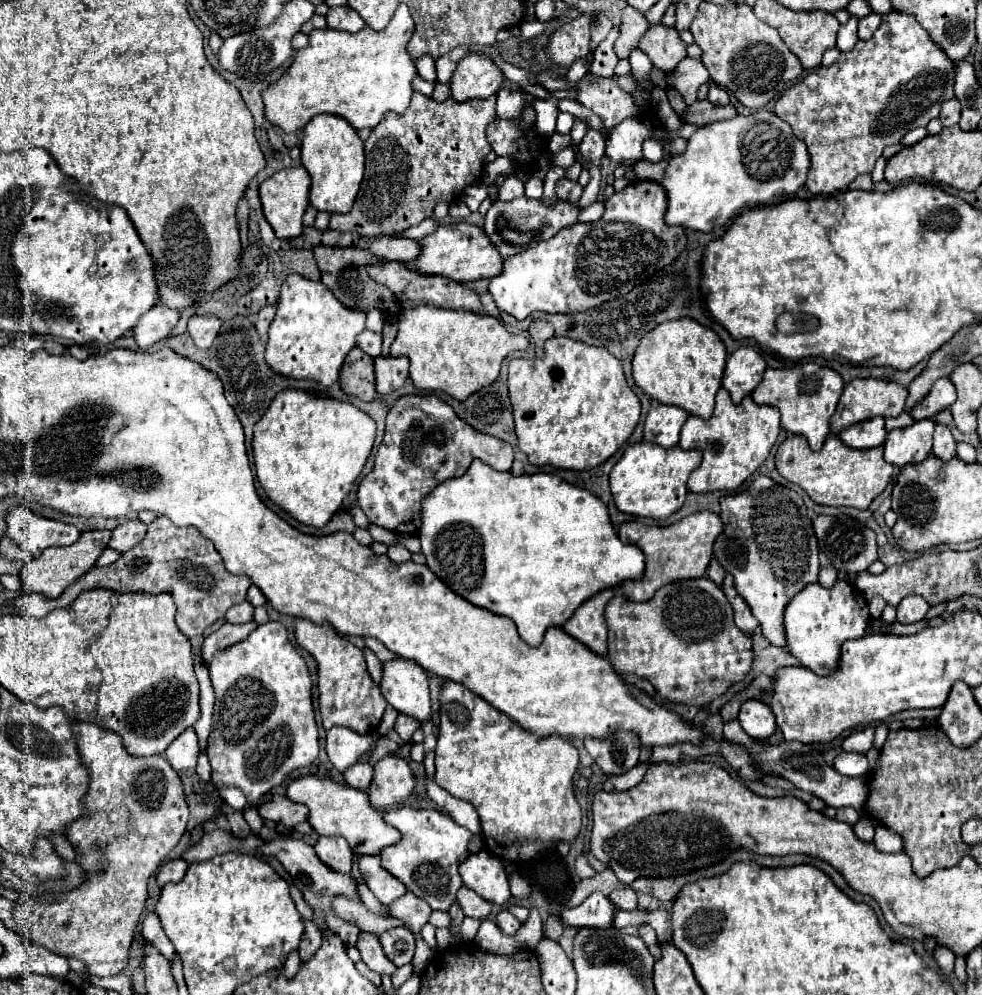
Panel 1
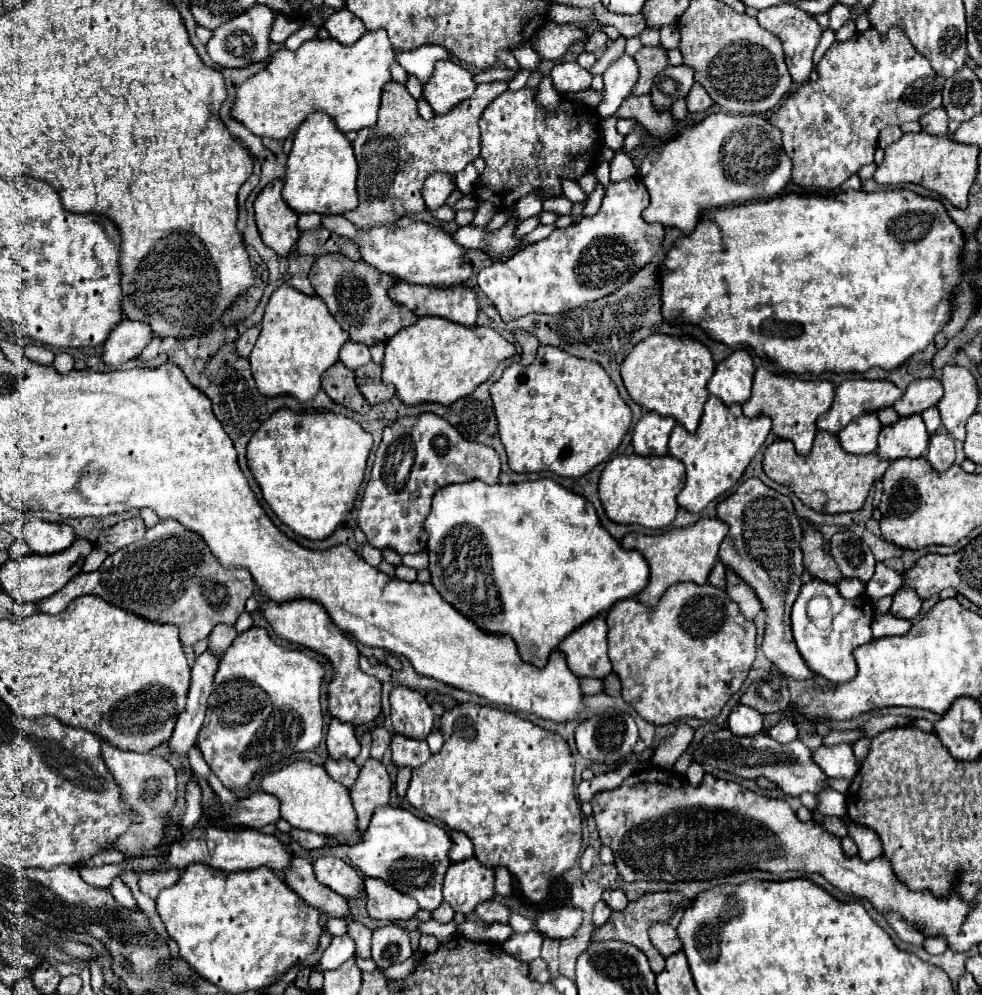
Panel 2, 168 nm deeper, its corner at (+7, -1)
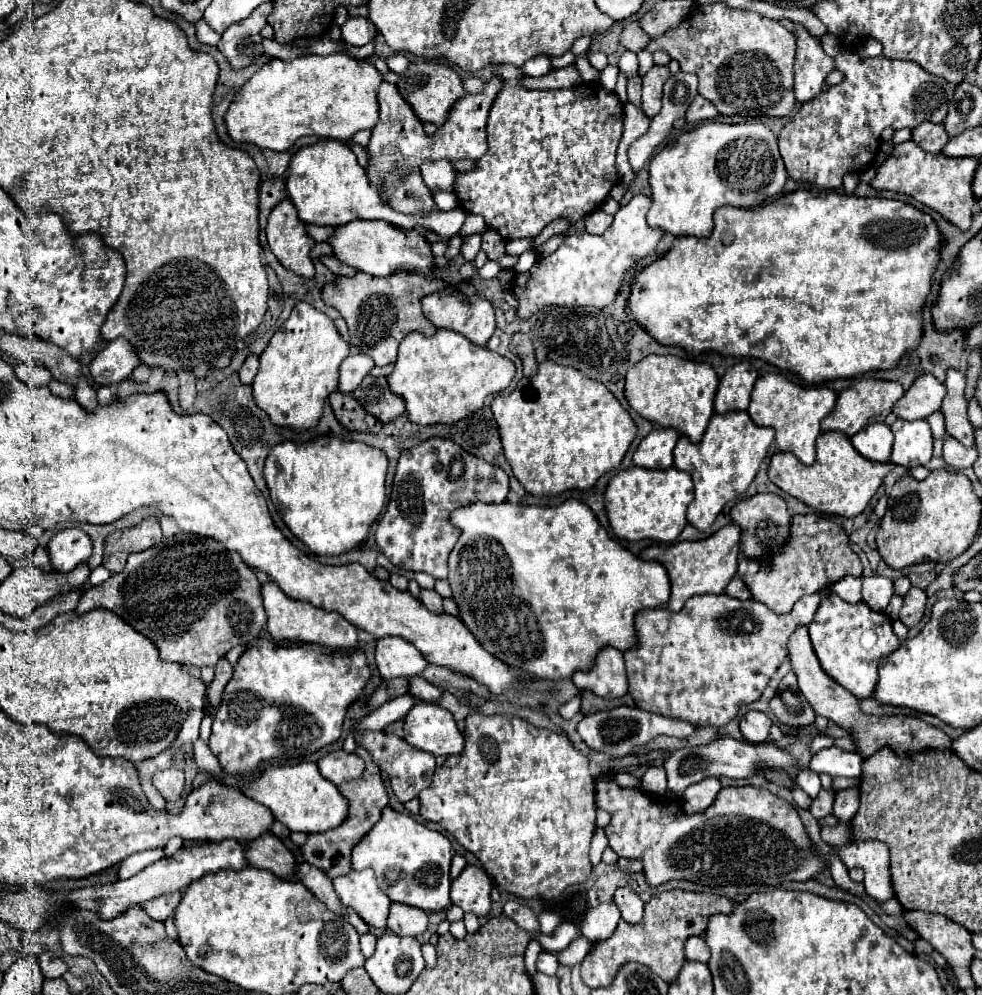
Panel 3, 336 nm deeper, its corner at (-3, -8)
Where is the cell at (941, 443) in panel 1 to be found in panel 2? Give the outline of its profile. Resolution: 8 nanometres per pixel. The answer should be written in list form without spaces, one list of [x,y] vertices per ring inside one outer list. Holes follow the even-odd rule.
[[[936,432],[930,438],[930,450],[928,450],[926,460],[938,472],[944,472],[944,470],[948,470],[954,464],[954,456],[956,456],[956,452],[954,452],[954,440],[946,432]]]

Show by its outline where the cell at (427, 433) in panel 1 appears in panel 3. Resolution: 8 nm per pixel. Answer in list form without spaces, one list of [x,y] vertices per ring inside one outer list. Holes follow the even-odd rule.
[[[430,437],[402,451],[392,481],[390,501],[374,535],[376,543],[394,567],[404,571],[426,571],[432,577],[444,579],[448,575],[448,553],[460,535],[460,531],[448,523],[450,513],[474,501],[502,503],[508,491],[508,475],[498,465],[466,453],[450,439]]]

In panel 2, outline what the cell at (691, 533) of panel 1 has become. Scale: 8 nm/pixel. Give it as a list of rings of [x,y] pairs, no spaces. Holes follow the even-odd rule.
[[[702,518],[692,526],[672,528],[656,536],[626,534],[622,546],[630,550],[638,550],[650,564],[650,582],[646,590],[640,592],[638,600],[644,602],[646,606],[656,606],[662,594],[676,582],[696,582],[700,586],[706,584],[710,570],[718,562],[718,548],[726,534],[728,534],[728,524],[724,524],[718,518]]]

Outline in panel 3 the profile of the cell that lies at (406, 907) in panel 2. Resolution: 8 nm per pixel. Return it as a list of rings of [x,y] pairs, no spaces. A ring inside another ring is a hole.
[[[392,903],[386,925],[400,937],[418,937],[420,933],[426,931],[428,915],[422,909]]]

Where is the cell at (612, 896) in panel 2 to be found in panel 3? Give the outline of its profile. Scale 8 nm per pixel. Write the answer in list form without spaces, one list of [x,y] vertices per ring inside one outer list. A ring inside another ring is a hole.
[[[620,887],[620,889],[616,891],[614,903],[618,905],[624,921],[628,921],[628,923],[638,923],[638,921],[642,919],[644,903],[642,903],[642,899],[640,899],[634,891],[630,891],[628,887]]]

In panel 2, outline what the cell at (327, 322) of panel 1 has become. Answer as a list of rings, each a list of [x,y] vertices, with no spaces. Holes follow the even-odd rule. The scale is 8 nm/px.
[[[282,286],[266,304],[260,336],[248,358],[256,388],[266,398],[290,394],[298,402],[312,400],[320,390],[320,376],[338,360],[338,352],[346,340],[348,332],[332,318],[322,298]]]

